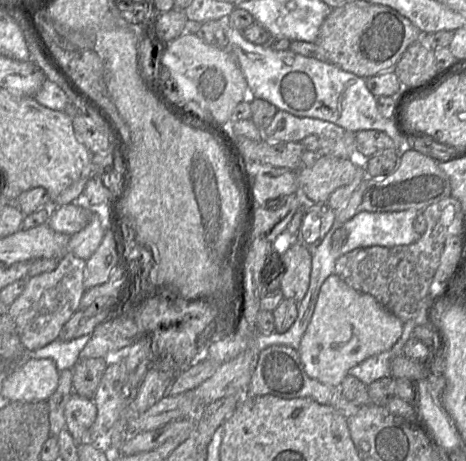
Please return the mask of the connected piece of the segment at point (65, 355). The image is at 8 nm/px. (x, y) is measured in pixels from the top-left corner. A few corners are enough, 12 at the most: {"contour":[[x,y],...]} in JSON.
{"contour":[[90,335],[55,339],[30,358],[52,359],[59,371],[73,369]]}

